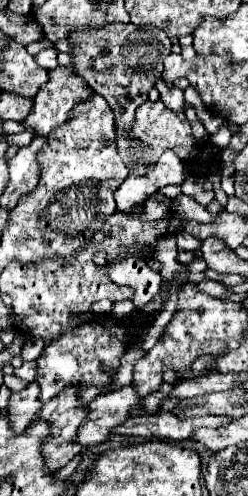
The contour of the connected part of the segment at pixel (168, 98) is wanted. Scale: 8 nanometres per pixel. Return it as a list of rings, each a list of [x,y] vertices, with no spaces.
[[[158,79],[155,83],[155,87],[160,93],[160,100],[163,102],[165,107],[167,107],[167,109],[179,113],[185,113],[183,90],[177,87],[169,88],[163,79]]]

